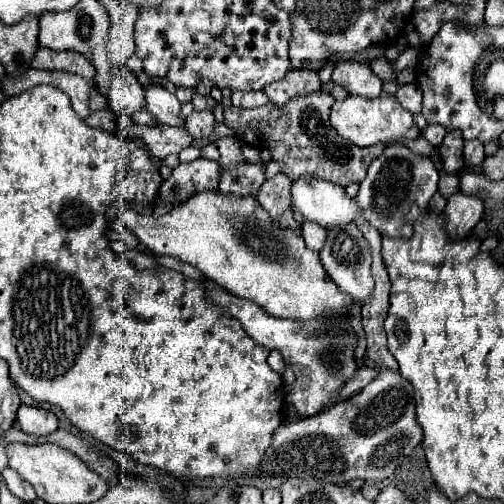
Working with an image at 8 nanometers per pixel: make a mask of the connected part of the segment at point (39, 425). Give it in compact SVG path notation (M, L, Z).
M20 406L16 424L26 432L34 436L48 436L58 428L58 418L42 408L32 406Z

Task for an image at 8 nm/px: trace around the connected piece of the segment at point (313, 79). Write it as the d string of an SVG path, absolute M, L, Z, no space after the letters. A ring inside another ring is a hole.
M290 70L290 74L286 74L286 78L272 82L270 86L264 88L266 96L276 106L284 106L288 100L292 100L296 96L308 96L318 90L322 90L322 82L318 78L318 72L314 72L314 70L312 72L310 70Z

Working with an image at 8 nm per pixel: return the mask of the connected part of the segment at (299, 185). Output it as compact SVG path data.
M300 178L292 186L294 210L322 228L342 228L354 222L358 206L342 186L318 178Z

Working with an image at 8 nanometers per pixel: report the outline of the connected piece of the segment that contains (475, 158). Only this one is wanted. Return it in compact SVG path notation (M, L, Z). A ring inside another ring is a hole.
M478 140L464 142L464 164L466 166L480 166L484 160L484 146Z

